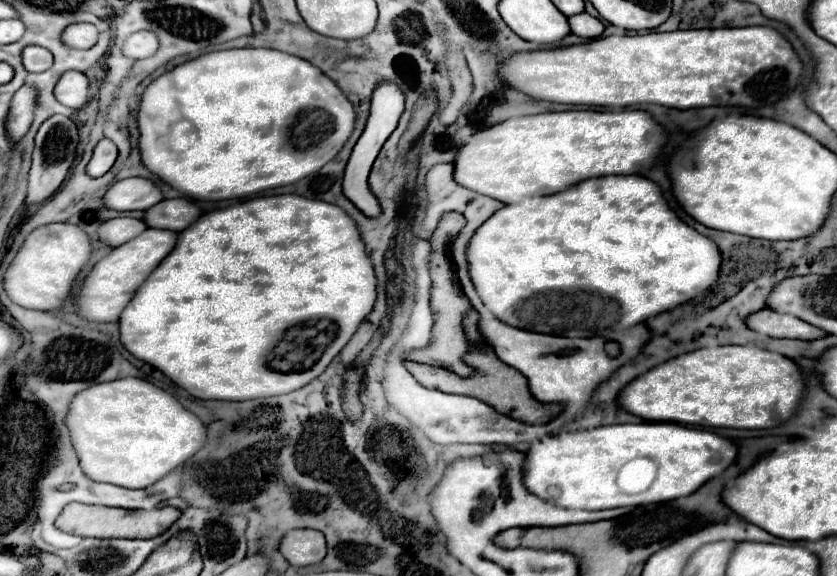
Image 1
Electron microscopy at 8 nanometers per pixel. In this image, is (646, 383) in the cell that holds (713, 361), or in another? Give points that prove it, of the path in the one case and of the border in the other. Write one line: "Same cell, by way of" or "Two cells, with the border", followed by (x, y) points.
Same cell, by way of (700, 354)

